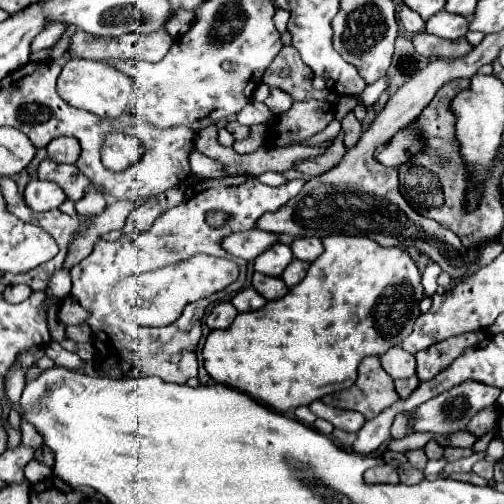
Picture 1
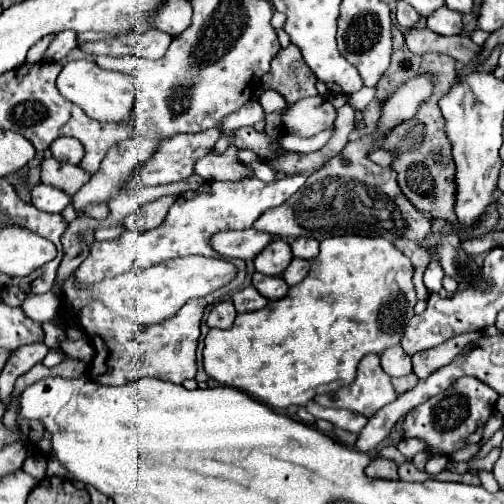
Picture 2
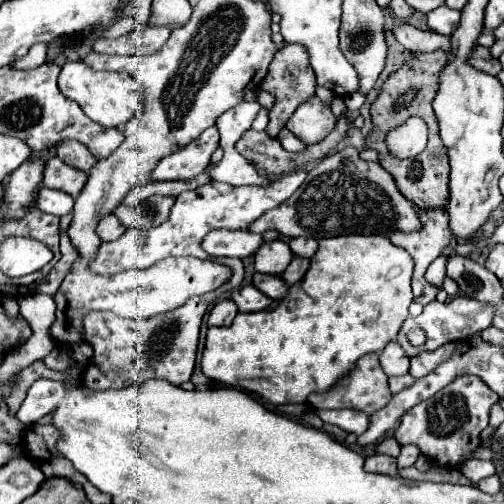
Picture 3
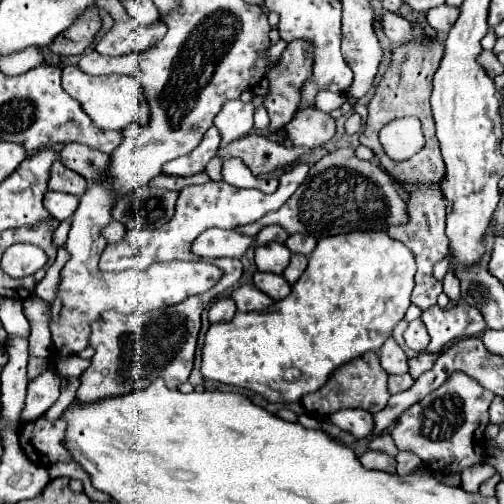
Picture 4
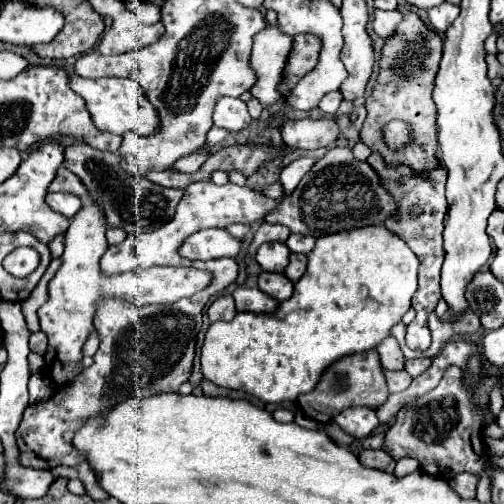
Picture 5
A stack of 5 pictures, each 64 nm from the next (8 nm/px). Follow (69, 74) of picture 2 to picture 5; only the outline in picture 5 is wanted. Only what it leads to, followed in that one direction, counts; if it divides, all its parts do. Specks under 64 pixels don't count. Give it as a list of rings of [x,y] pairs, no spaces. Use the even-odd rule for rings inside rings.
[[[70,74],[70,82],[72,82],[72,90],[76,90],[86,100],[86,108],[98,130],[118,134],[118,136],[124,136],[126,132],[138,132],[140,136],[152,136],[160,130],[158,112],[148,102],[148,98],[144,96],[144,92],[142,92],[140,84],[136,84],[136,80],[128,80],[128,78],[90,80],[90,78]]]

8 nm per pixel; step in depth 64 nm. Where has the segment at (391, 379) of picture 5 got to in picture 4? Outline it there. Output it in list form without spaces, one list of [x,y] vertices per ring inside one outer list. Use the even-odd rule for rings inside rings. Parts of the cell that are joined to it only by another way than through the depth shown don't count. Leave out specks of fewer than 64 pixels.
[[[392,374],[392,376],[388,376],[388,390],[390,392],[404,392],[412,384],[414,384],[414,380],[412,380],[410,374],[400,374],[400,376],[398,374]]]

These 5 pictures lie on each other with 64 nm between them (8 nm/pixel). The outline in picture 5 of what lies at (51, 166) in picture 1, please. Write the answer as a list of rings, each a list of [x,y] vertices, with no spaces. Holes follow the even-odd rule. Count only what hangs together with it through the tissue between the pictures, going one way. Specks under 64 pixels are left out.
[[[64,166],[52,180],[50,192],[72,192],[76,196],[88,196],[88,192],[84,192],[84,184],[80,184],[80,180],[76,180],[76,176],[72,176],[72,172],[68,172]]]

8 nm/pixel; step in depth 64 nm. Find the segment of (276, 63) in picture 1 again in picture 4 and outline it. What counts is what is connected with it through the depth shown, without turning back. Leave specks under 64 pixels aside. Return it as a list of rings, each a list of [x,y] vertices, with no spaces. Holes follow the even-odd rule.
[[[292,40],[280,58],[280,64],[272,68],[272,92],[264,100],[264,108],[270,118],[269,129],[286,126],[298,110],[298,90],[308,74],[312,74],[314,46],[308,40]]]

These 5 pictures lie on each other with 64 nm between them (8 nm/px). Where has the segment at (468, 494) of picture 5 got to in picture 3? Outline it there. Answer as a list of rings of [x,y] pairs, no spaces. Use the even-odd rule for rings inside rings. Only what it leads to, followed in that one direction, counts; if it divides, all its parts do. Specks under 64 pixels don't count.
[[[468,460],[468,464],[462,464],[462,474],[470,480],[472,486],[478,486],[480,480],[496,474],[496,468],[492,462],[486,462],[486,460]]]

